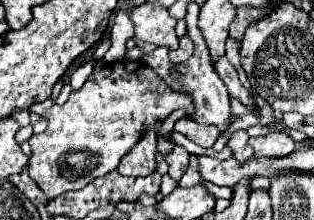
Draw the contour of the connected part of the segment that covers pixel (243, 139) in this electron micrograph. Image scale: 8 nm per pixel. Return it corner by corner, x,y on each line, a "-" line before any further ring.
237,130
231,134
227,146
233,150
233,156
237,162
247,162
249,158
253,158
253,148
249,146
249,134
245,130

